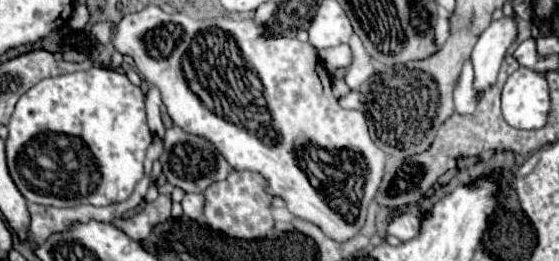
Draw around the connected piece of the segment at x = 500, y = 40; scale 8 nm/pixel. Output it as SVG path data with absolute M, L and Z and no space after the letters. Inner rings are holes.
M502 18L492 22L482 36L478 38L470 62L474 68L474 90L476 90L476 98L480 100L482 94L496 82L500 64L508 52L508 48L512 46L516 38L516 22L510 18Z

